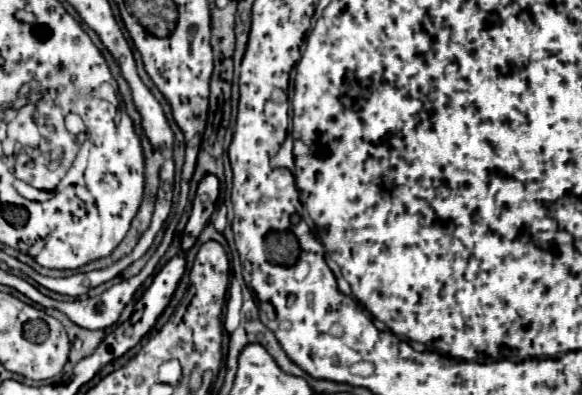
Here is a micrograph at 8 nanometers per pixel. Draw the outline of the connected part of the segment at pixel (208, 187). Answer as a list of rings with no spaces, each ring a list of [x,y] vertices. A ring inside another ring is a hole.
[[[206,175],[200,181],[194,203],[192,203],[194,205],[192,215],[190,215],[188,225],[184,229],[184,235],[182,235],[182,251],[188,251],[196,243],[202,229],[206,227],[206,223],[208,223],[212,211],[214,211],[216,199],[218,199],[218,191],[220,191],[220,185],[218,185],[216,175]]]

